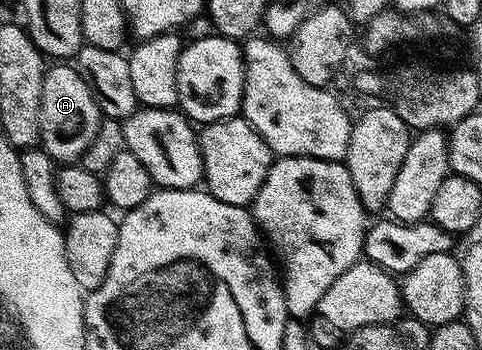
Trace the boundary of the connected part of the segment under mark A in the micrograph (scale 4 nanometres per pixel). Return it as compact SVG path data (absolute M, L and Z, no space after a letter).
M52 64L45 69L42 80L42 104L40 105L40 140L39 145L44 149L57 164L75 163L90 148L90 140L100 127L101 112L90 88L86 88L86 80L72 64Z

